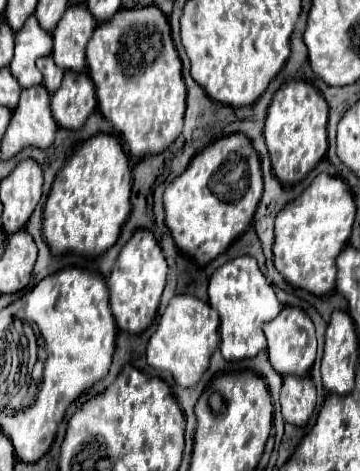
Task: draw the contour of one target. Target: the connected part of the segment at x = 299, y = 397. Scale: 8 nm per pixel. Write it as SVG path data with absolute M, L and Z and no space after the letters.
M284 376L284 386L280 392L282 416L294 426L306 426L308 418L316 408L316 386L310 378Z

